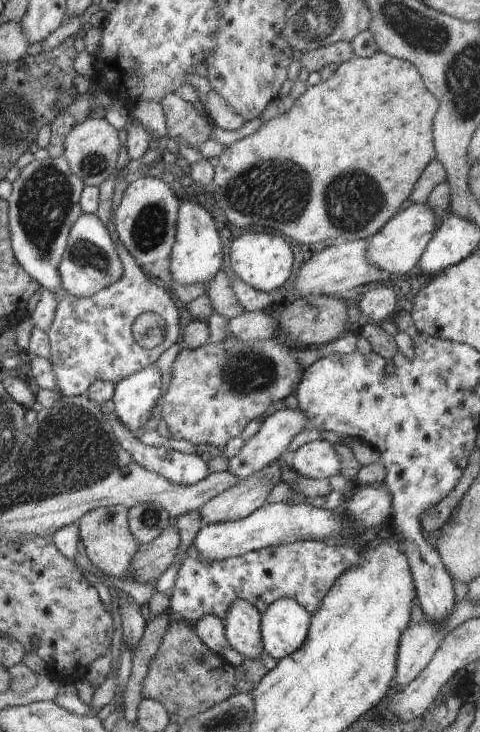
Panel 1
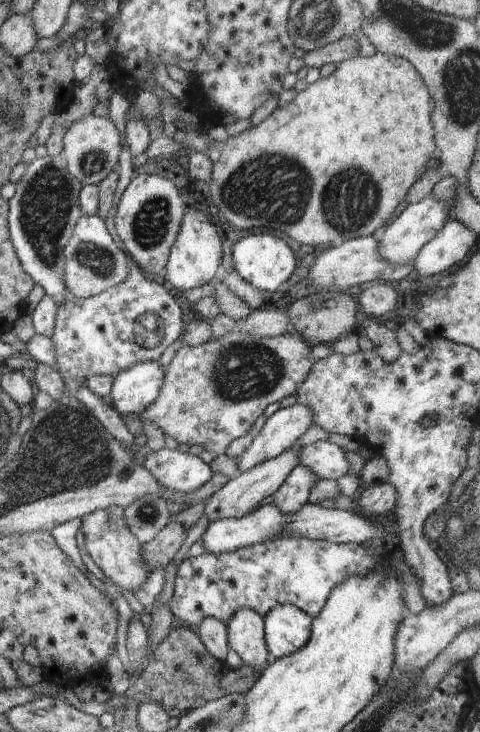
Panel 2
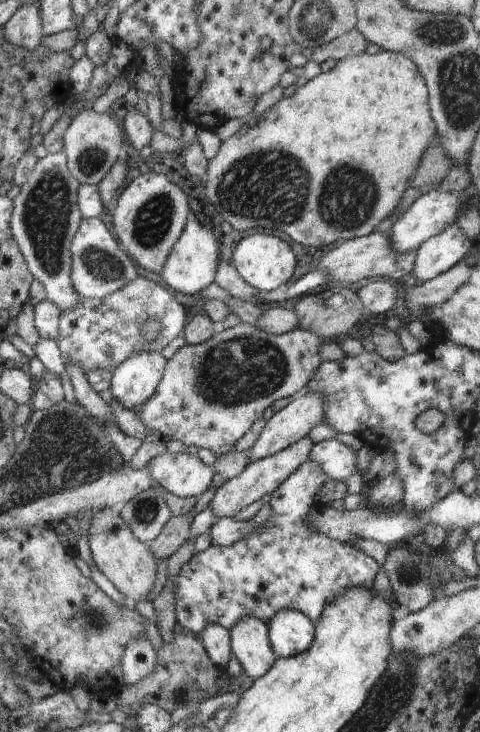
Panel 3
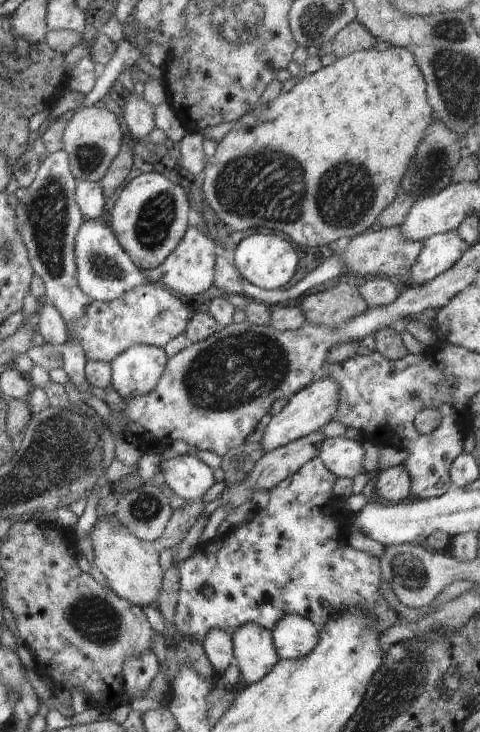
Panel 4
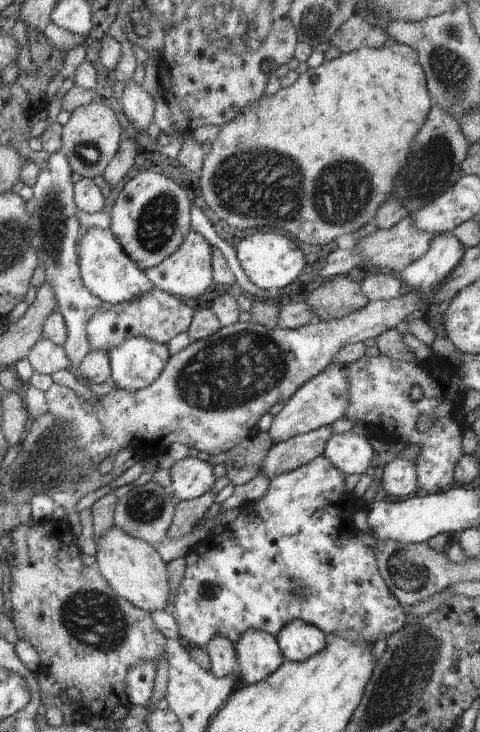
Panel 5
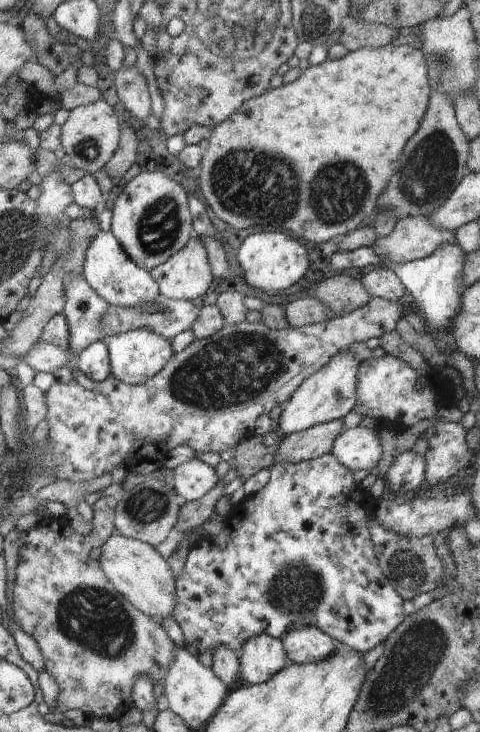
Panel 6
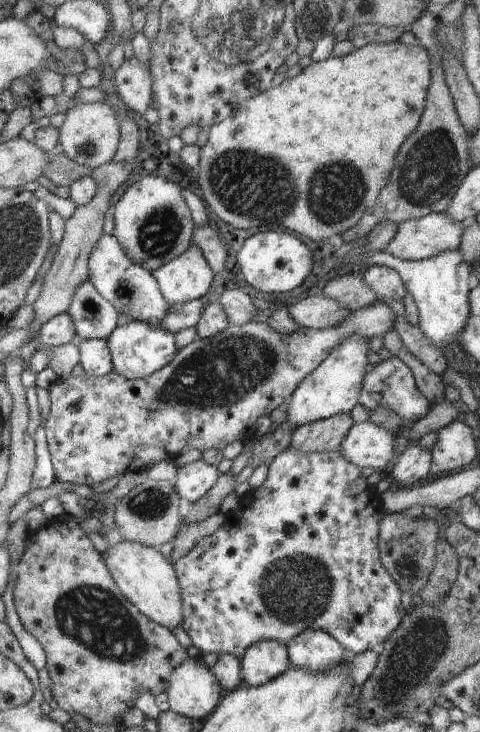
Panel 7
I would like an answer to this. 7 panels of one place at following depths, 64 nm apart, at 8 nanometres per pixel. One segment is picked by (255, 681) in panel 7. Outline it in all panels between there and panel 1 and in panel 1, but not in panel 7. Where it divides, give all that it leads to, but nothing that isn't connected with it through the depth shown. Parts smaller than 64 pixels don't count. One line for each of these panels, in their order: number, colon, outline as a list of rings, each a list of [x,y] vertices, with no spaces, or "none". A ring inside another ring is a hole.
1: [[[235,600],[223,618],[223,626],[227,644],[233,650],[251,660],[265,656],[261,642],[261,612],[249,602]]]
2: [[[239,608],[225,626],[229,650],[239,654],[245,666],[253,666],[253,670],[261,674],[271,660],[271,654],[265,644],[263,616],[259,616],[255,610]]]
3: [[[251,616],[239,618],[229,630],[231,656],[239,660],[243,672],[253,680],[261,678],[277,660],[267,636],[267,624]]]
4: [[[257,624],[239,626],[231,634],[231,644],[235,656],[233,660],[247,686],[259,682],[279,662],[279,656],[271,640],[271,632],[263,626]]]
5: [[[261,630],[239,634],[239,640],[233,646],[237,658],[237,678],[243,678],[249,686],[263,682],[285,660],[275,638]]]
6: [[[259,634],[243,642],[237,658],[239,678],[251,686],[267,682],[273,674],[277,674],[289,664],[281,640],[265,634]]]

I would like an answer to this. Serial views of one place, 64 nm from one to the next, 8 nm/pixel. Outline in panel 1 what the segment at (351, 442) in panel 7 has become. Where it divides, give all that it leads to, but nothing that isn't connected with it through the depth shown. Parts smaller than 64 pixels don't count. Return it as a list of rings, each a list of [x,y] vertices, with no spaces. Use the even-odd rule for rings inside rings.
[[[325,440],[307,442],[287,456],[289,466],[303,478],[329,478],[339,474],[339,458]]]

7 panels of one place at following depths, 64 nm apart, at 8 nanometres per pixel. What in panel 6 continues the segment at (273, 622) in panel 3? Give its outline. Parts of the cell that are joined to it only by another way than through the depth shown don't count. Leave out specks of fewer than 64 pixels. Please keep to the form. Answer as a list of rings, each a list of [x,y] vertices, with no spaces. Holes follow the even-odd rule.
[[[301,626],[287,632],[287,636],[281,638],[281,644],[289,664],[299,666],[331,658],[331,654],[335,654],[335,650],[339,650],[341,646],[341,642],[333,640],[315,626]]]

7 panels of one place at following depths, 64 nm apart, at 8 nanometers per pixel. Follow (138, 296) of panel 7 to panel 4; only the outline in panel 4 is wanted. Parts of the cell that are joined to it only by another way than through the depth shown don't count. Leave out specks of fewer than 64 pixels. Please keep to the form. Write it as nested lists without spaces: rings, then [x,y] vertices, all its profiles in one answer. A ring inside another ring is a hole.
[[[85,220],[75,236],[75,280],[79,290],[89,296],[93,302],[111,302],[119,298],[121,294],[145,284],[143,274],[139,268],[131,262],[131,258],[125,254],[125,250],[119,246],[119,240],[111,232],[111,228],[105,222],[97,220]]]

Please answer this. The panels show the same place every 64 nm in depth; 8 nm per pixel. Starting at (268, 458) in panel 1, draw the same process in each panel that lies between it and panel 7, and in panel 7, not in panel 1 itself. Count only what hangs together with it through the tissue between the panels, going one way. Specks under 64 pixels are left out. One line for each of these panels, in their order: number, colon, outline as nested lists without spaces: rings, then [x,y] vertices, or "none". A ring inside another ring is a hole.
2: [[[301,404],[281,408],[275,414],[271,414],[247,446],[247,450],[239,458],[235,458],[237,472],[243,474],[287,452],[295,444],[295,440],[307,432],[311,422],[313,412],[309,408],[303,408]]]
3: [[[301,392],[299,398],[295,398],[293,402],[289,402],[285,408],[281,408],[279,412],[275,412],[263,426],[259,438],[255,440],[255,444],[247,450],[247,458],[249,458],[249,464],[253,462],[259,462],[263,458],[269,458],[269,456],[275,456],[279,454],[281,450],[287,450],[289,446],[297,444],[299,440],[307,438],[309,430],[315,426],[315,424],[321,424],[323,422],[323,396],[321,394],[309,394],[309,392]]]
4: [[[321,378],[319,382],[309,384],[307,388],[303,388],[295,396],[291,396],[287,406],[283,406],[283,410],[279,414],[271,416],[271,422],[265,426],[263,438],[259,442],[261,452],[269,454],[269,452],[273,452],[277,448],[283,448],[283,446],[299,440],[299,438],[305,438],[305,436],[309,436],[313,432],[319,432],[323,424],[333,420],[333,416],[337,412],[337,402],[339,402],[339,386],[333,380]]]
5: [[[335,364],[325,368],[321,374],[317,374],[315,378],[311,378],[309,382],[305,382],[281,408],[281,412],[273,418],[267,436],[271,438],[273,444],[281,444],[287,442],[295,436],[305,436],[313,430],[319,428],[327,428],[331,426],[335,420],[343,418],[343,412],[347,410],[347,366]]]
6: [[[345,350],[345,352],[339,352],[335,358],[331,358],[331,362],[327,366],[323,366],[321,370],[317,370],[315,374],[305,378],[299,384],[299,388],[295,390],[295,394],[281,406],[281,416],[277,420],[277,428],[279,428],[281,436],[285,438],[291,434],[309,430],[313,426],[341,420],[347,412],[351,412],[355,406],[357,364],[359,364],[359,360],[355,360]]]
7: [[[351,336],[337,344],[331,354],[311,372],[303,382],[299,382],[297,390],[289,398],[289,406],[285,410],[285,422],[297,430],[301,426],[313,424],[313,422],[323,422],[339,414],[349,414],[355,404],[359,404],[361,396],[361,384],[363,384],[363,374],[367,366],[367,348],[369,340],[361,340],[359,336]]]

